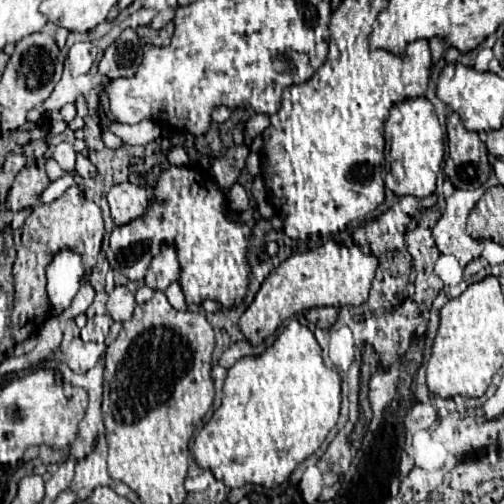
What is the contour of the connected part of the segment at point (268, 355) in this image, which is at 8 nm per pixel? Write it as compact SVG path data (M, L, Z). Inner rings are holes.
M291 319L283 333L259 357L243 357L229 371L223 385L223 403L213 413L211 421L199 431L193 445L195 461L201 469L215 475L227 487L243 487L247 483L261 487L277 487L289 479L299 463L313 455L335 427L341 405L341 377L325 367L321 347L309 327Z

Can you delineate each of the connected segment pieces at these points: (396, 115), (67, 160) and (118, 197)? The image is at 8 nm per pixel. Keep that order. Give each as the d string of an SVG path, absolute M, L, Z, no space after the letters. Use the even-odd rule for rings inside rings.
M425 97L407 99L405 103L395 103L389 119L385 121L385 159L387 163L401 161L405 167L405 177L399 181L391 173L385 177L385 187L397 197L429 197L435 193L435 177L441 169L445 157L445 130L441 127L431 101Z
M59 143L57 147L53 147L51 155L53 155L53 159L59 163L59 167L63 171L73 171L73 167L75 167L75 155L77 155L75 149L73 149L73 145Z
M119 183L111 187L107 201L111 207L111 217L115 225L131 223L133 219L139 219L145 215L153 199L153 189L133 183Z

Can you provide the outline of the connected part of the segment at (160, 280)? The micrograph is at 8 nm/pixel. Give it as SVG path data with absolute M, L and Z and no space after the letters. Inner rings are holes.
M163 243L161 251L153 257L147 275L145 275L145 285L165 291L173 281L179 277L179 259L177 259L177 249L171 243Z

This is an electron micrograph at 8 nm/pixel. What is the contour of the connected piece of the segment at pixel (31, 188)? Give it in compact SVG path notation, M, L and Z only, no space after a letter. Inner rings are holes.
M36 164L26 166L17 177L15 183L7 195L7 209L17 213L27 207L35 207L41 193L49 187L49 177L44 168Z

